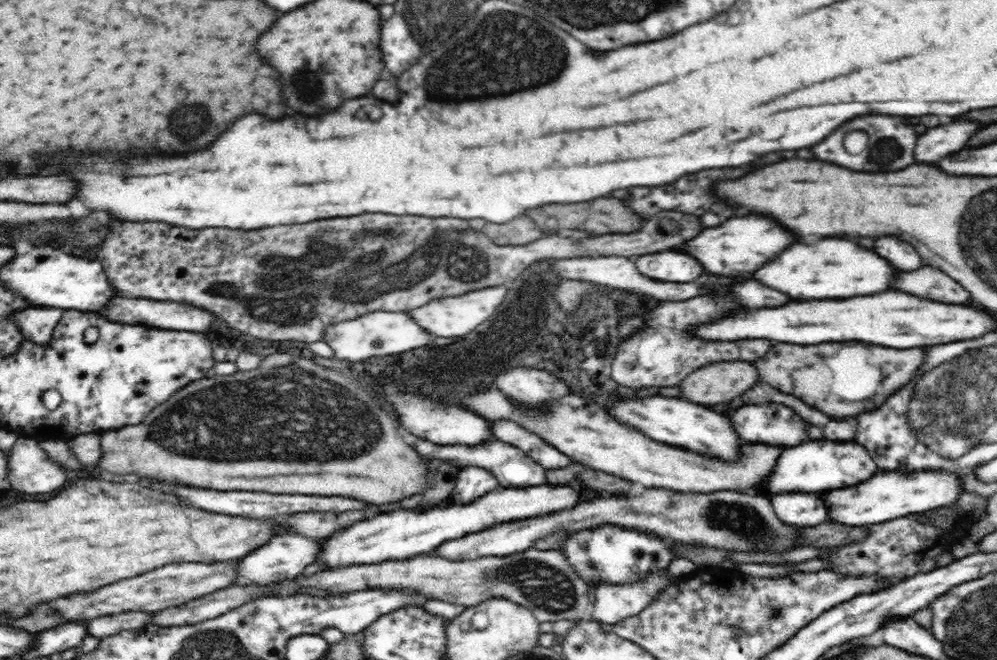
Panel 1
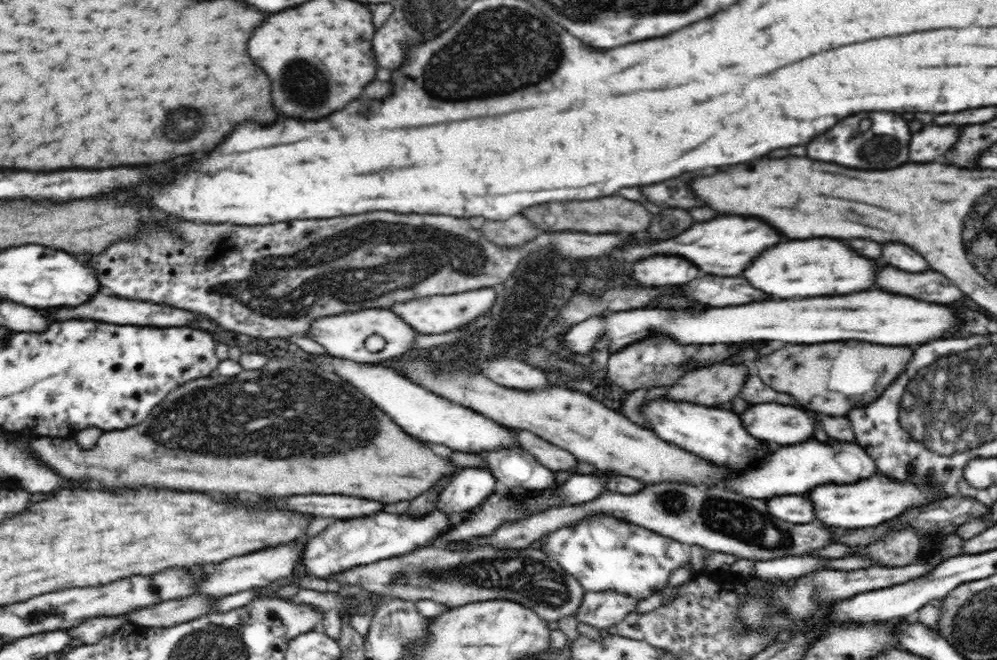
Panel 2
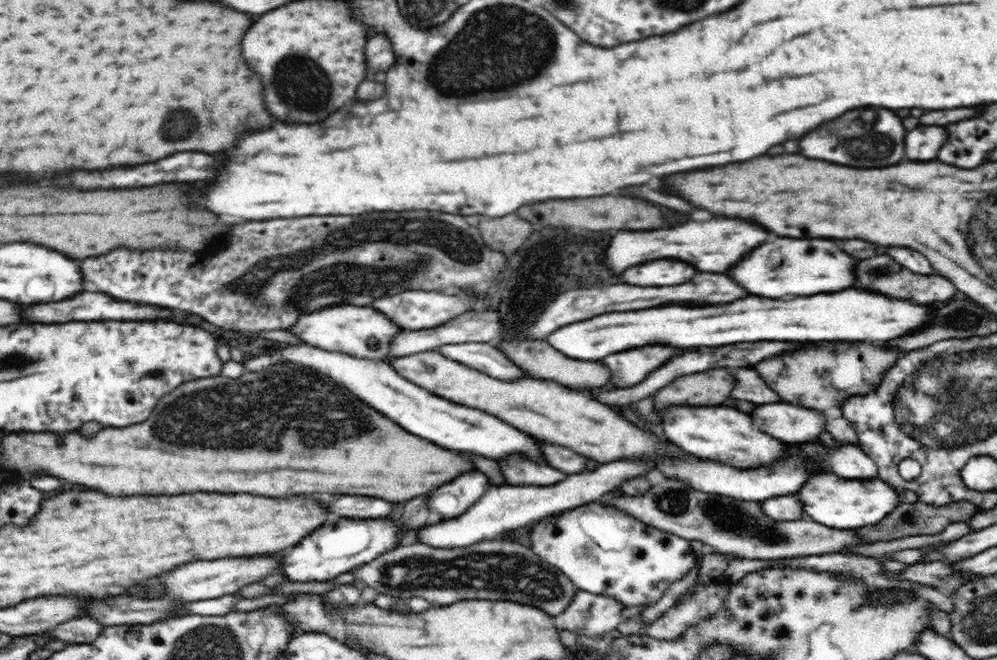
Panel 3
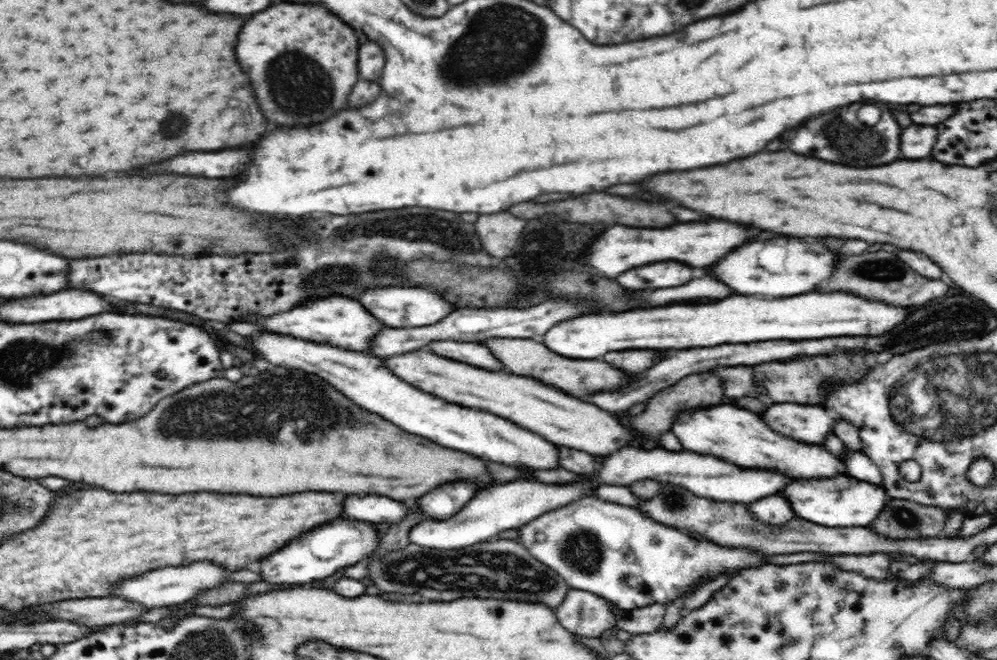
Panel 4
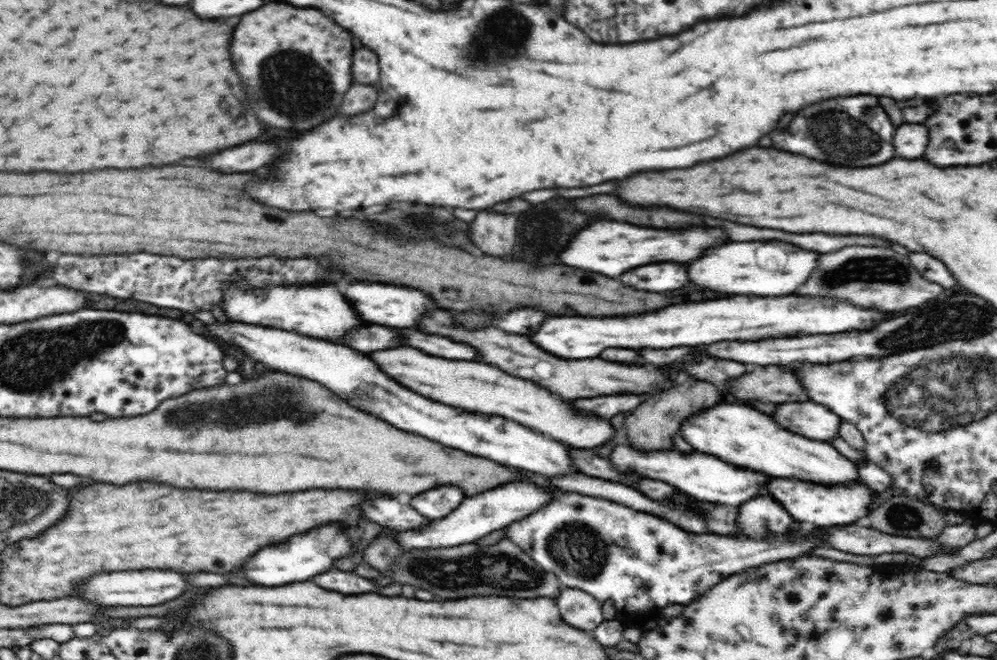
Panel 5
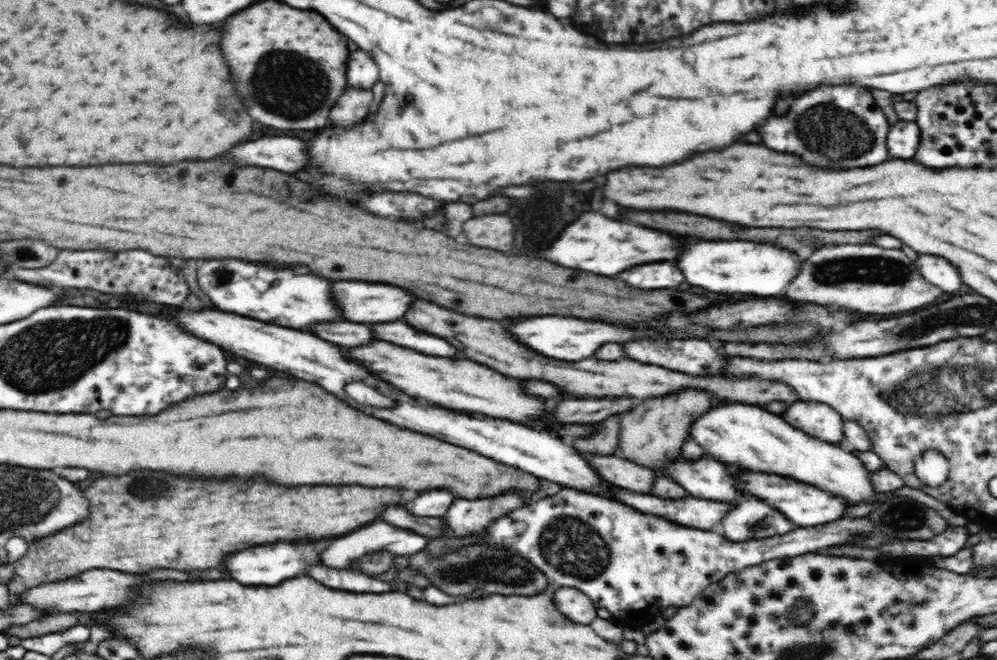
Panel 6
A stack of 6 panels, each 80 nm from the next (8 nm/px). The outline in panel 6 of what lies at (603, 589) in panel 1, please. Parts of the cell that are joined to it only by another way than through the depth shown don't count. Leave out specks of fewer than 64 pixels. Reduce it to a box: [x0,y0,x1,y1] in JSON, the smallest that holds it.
[552,586,597,624]

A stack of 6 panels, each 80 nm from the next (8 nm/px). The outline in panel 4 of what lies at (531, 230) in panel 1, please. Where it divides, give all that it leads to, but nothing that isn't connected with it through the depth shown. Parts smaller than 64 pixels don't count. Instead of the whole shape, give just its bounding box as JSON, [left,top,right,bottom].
[476,214,526,258]

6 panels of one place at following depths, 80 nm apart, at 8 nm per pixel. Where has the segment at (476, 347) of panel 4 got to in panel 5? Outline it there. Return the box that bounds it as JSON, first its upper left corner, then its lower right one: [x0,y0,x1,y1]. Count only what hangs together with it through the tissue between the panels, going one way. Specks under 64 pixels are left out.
[404,330,482,362]

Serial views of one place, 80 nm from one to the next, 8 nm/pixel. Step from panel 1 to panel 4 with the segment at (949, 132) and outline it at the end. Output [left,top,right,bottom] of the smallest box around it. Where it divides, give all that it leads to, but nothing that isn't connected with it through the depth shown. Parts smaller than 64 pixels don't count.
[900,126,936,160]

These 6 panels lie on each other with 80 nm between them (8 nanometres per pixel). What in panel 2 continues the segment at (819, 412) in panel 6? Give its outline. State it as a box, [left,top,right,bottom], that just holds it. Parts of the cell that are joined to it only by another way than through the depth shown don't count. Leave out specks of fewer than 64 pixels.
[740,404,816,446]

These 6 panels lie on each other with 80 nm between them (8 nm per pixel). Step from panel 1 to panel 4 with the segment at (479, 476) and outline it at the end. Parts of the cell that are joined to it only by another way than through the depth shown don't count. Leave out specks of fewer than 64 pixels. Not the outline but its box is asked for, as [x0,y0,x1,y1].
[413,482,478,520]

